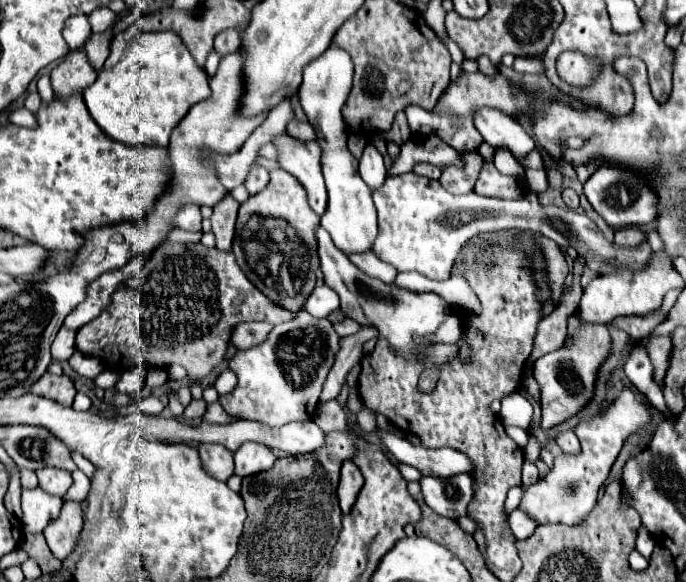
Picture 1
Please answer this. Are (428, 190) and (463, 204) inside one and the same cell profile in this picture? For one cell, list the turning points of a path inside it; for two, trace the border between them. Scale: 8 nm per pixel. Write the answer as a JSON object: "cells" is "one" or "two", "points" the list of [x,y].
{"cells":"one","points":[[445,199]]}

